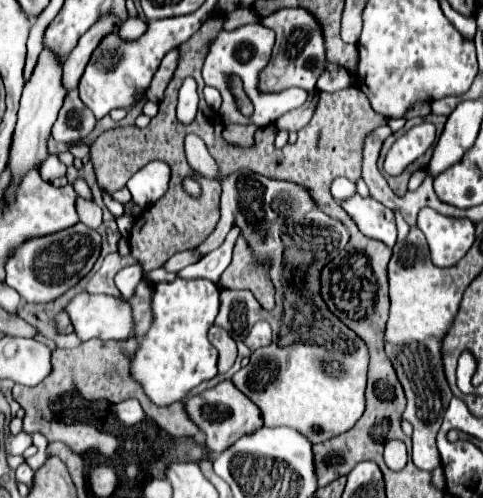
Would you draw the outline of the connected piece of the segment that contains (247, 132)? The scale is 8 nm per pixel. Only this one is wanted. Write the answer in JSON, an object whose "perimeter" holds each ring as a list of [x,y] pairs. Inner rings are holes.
{"perimeter":[[[230,123],[224,129],[224,139],[230,141],[230,143],[248,143],[248,141],[252,141],[252,135],[256,133],[256,129],[258,127],[254,127],[254,125]]]}

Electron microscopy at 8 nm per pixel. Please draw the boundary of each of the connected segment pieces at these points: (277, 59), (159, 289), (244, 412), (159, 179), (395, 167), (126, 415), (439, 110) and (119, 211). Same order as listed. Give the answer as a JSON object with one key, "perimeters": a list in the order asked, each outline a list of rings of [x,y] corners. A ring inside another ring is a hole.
{"perimeters":[[[[280,9],[262,19],[262,25],[270,27],[276,33],[276,43],[272,49],[270,63],[260,73],[258,91],[262,93],[278,93],[288,87],[300,87],[312,91],[316,87],[316,79],[326,67],[322,29],[318,21],[304,9]]],[[[174,279],[174,283],[154,283],[150,299],[154,319],[130,361],[130,377],[142,385],[154,405],[164,407],[182,401],[190,389],[216,377],[218,351],[208,341],[208,329],[214,323],[220,301],[218,289],[208,279]],[[166,313],[174,313],[170,323]]],[[[222,381],[216,387],[206,389],[200,395],[188,397],[184,401],[184,407],[186,407],[186,415],[190,415],[190,419],[196,423],[196,427],[200,431],[204,431],[206,447],[216,453],[222,453],[244,433],[254,433],[256,429],[262,427],[260,409],[242,391],[238,391],[232,381]]],[[[162,161],[148,163],[128,181],[132,201],[142,209],[150,207],[156,199],[160,199],[166,193],[168,179],[170,179],[170,167],[166,163]]],[[[422,123],[412,127],[408,133],[396,139],[392,149],[388,151],[384,161],[384,171],[388,175],[400,175],[410,163],[414,163],[418,157],[422,157],[428,151],[434,139],[436,139],[436,127],[432,123],[428,125]]],[[[126,399],[118,405],[114,405],[114,413],[116,413],[118,421],[126,427],[132,427],[144,419],[144,411],[136,399]]],[[[444,97],[431,103],[431,113],[435,115],[450,115],[452,109],[462,101],[462,97]]],[[[102,191],[102,199],[104,199],[104,205],[106,205],[106,209],[108,209],[108,211],[110,211],[114,217],[120,217],[120,215],[124,215],[124,207],[122,207],[118,201],[114,201],[110,193]]]]}

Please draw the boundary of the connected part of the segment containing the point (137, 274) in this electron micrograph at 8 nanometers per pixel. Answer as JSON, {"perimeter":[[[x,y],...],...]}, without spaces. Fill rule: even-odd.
{"perimeter":[[[138,263],[130,265],[130,267],[124,267],[116,273],[114,283],[116,283],[122,297],[130,297],[134,293],[134,287],[142,281],[142,273],[144,273],[142,265],[138,265]]]}

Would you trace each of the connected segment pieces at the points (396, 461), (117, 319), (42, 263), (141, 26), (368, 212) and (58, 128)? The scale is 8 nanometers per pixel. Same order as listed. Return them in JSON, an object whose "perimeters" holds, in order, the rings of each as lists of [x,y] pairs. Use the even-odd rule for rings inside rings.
{"perimeters":[[[[386,441],[384,445],[384,461],[388,465],[388,469],[392,471],[400,471],[406,465],[406,445],[402,441]]],[[[78,293],[66,307],[74,333],[80,341],[88,339],[128,339],[132,335],[132,311],[130,305],[124,303],[120,297],[108,297],[108,295],[90,295],[90,293]]],[[[78,223],[70,229],[62,229],[52,235],[32,237],[22,247],[16,247],[6,259],[6,285],[16,289],[26,303],[48,303],[68,291],[82,279],[100,255],[100,235]]],[[[134,17],[134,19],[128,19],[128,21],[122,23],[122,27],[118,31],[118,37],[122,41],[136,41],[144,31],[146,31],[146,21]]],[[[354,193],[346,201],[342,201],[340,207],[354,219],[354,223],[366,237],[378,239],[378,241],[386,243],[388,247],[394,247],[396,223],[394,223],[392,209],[384,207],[382,203],[378,203],[370,197],[360,197],[358,193]]],[[[76,89],[70,91],[52,127],[52,137],[60,143],[72,143],[86,139],[94,127],[96,127],[94,115],[84,107],[84,103],[78,97],[78,91]],[[68,113],[70,113],[70,121],[68,121]]]]}

